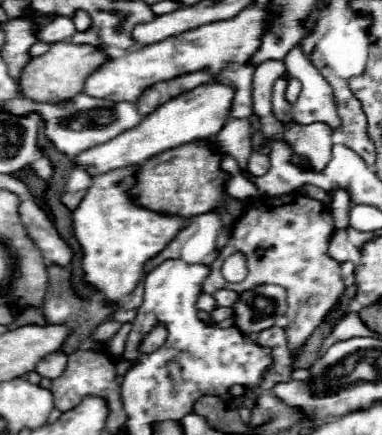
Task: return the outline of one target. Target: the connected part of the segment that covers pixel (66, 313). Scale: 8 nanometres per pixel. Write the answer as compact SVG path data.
M49 265L47 275L49 275L49 285L51 287L47 289L47 295L45 295L45 301L43 301L43 315L45 315L47 323L69 325L69 329L71 329L69 337L65 339L65 343L63 343L63 347L59 351L63 351L65 355L71 355L79 347L87 345L87 339L91 337L93 327L97 327L107 315L111 315L111 311L115 307L109 307L105 303L89 303L89 301L79 299L71 289L71 273L69 273L69 269L63 271L63 267L59 267L59 265Z

